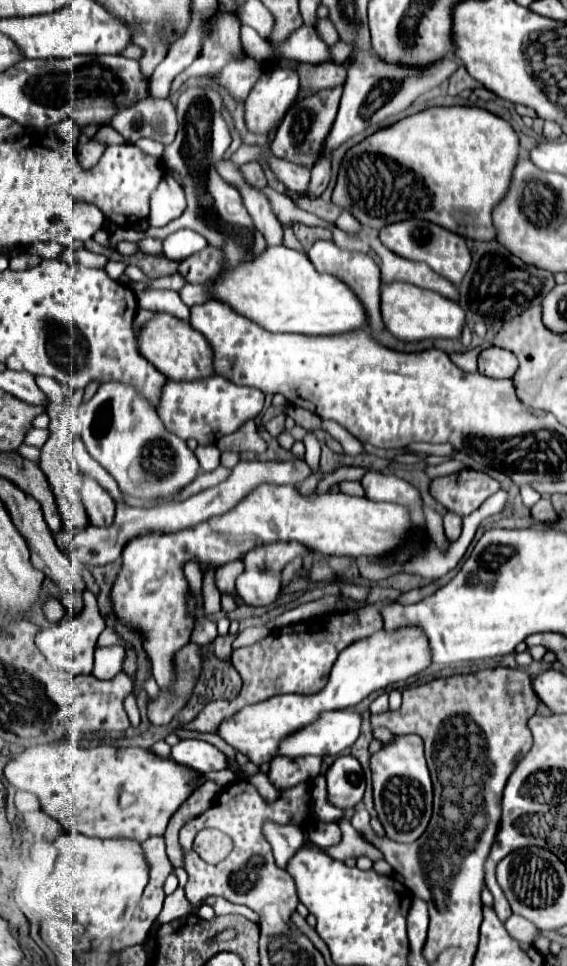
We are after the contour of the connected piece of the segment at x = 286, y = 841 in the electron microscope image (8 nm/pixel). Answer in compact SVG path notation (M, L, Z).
M265 824L263 830L273 846L277 866L287 870L291 856L295 856L297 850L305 844L307 832L299 826L279 826L279 824Z

